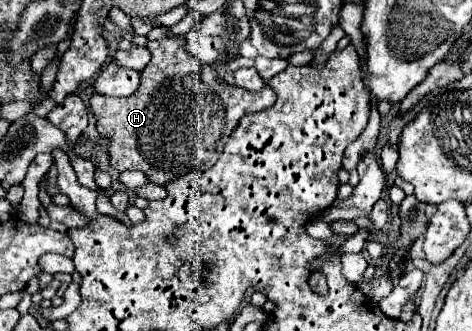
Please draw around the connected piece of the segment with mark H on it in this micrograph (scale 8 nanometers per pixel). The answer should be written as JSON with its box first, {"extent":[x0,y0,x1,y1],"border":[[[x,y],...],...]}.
{"extent":[89,36,277,186],"border":[[[185,36],[153,40],[147,42],[147,48],[151,50],[151,62],[131,96],[109,98],[95,92],[89,102],[97,116],[97,132],[109,138],[109,162],[119,172],[139,170],[151,182],[165,186],[191,170],[207,170],[219,160],[237,122],[277,100],[267,84],[261,92],[215,84],[213,66],[185,52]]]}

